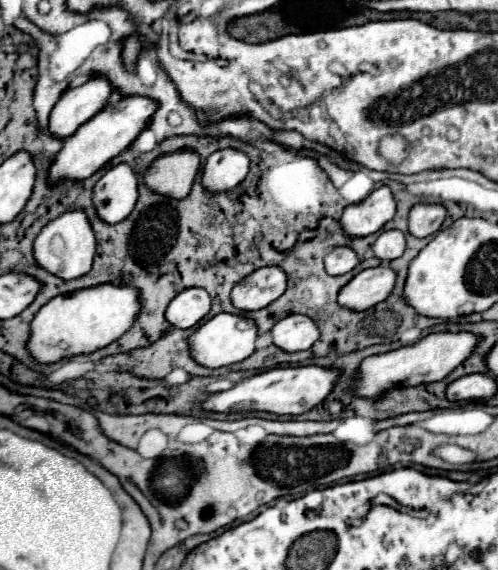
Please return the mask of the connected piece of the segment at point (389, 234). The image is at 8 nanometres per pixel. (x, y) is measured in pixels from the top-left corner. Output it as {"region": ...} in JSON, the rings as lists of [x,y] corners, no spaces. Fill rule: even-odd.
{"region":[[[384,230],[378,236],[378,240],[374,242],[372,252],[378,260],[390,262],[390,260],[400,258],[404,248],[406,248],[406,240],[404,240],[404,234],[400,230]]]}

